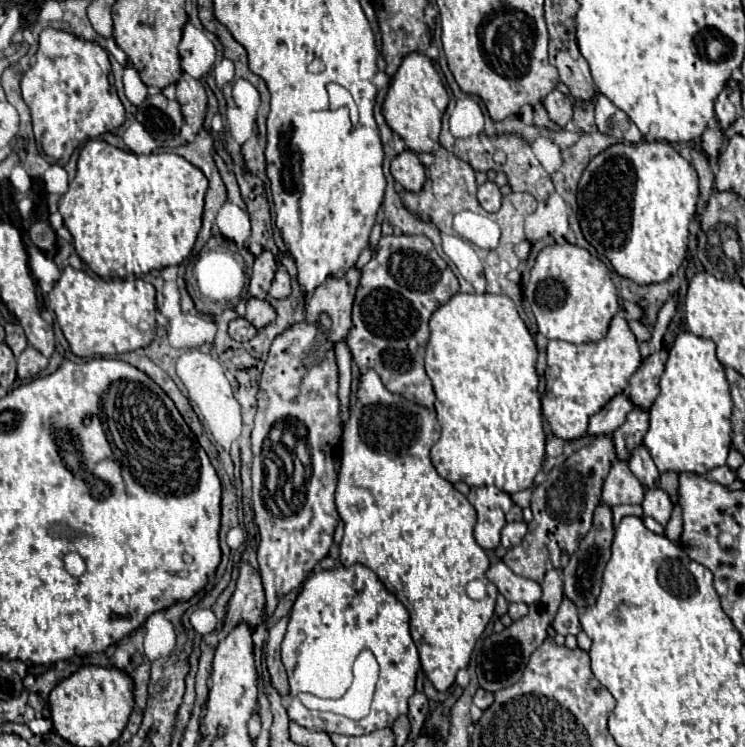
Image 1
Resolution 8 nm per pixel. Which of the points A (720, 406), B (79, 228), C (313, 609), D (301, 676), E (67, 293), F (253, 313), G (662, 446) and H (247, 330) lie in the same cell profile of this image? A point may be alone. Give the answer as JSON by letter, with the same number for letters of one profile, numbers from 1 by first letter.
{"A":1,"B":2,"C":3,"D":3,"E":4,"F":5,"G":1,"H":6}

